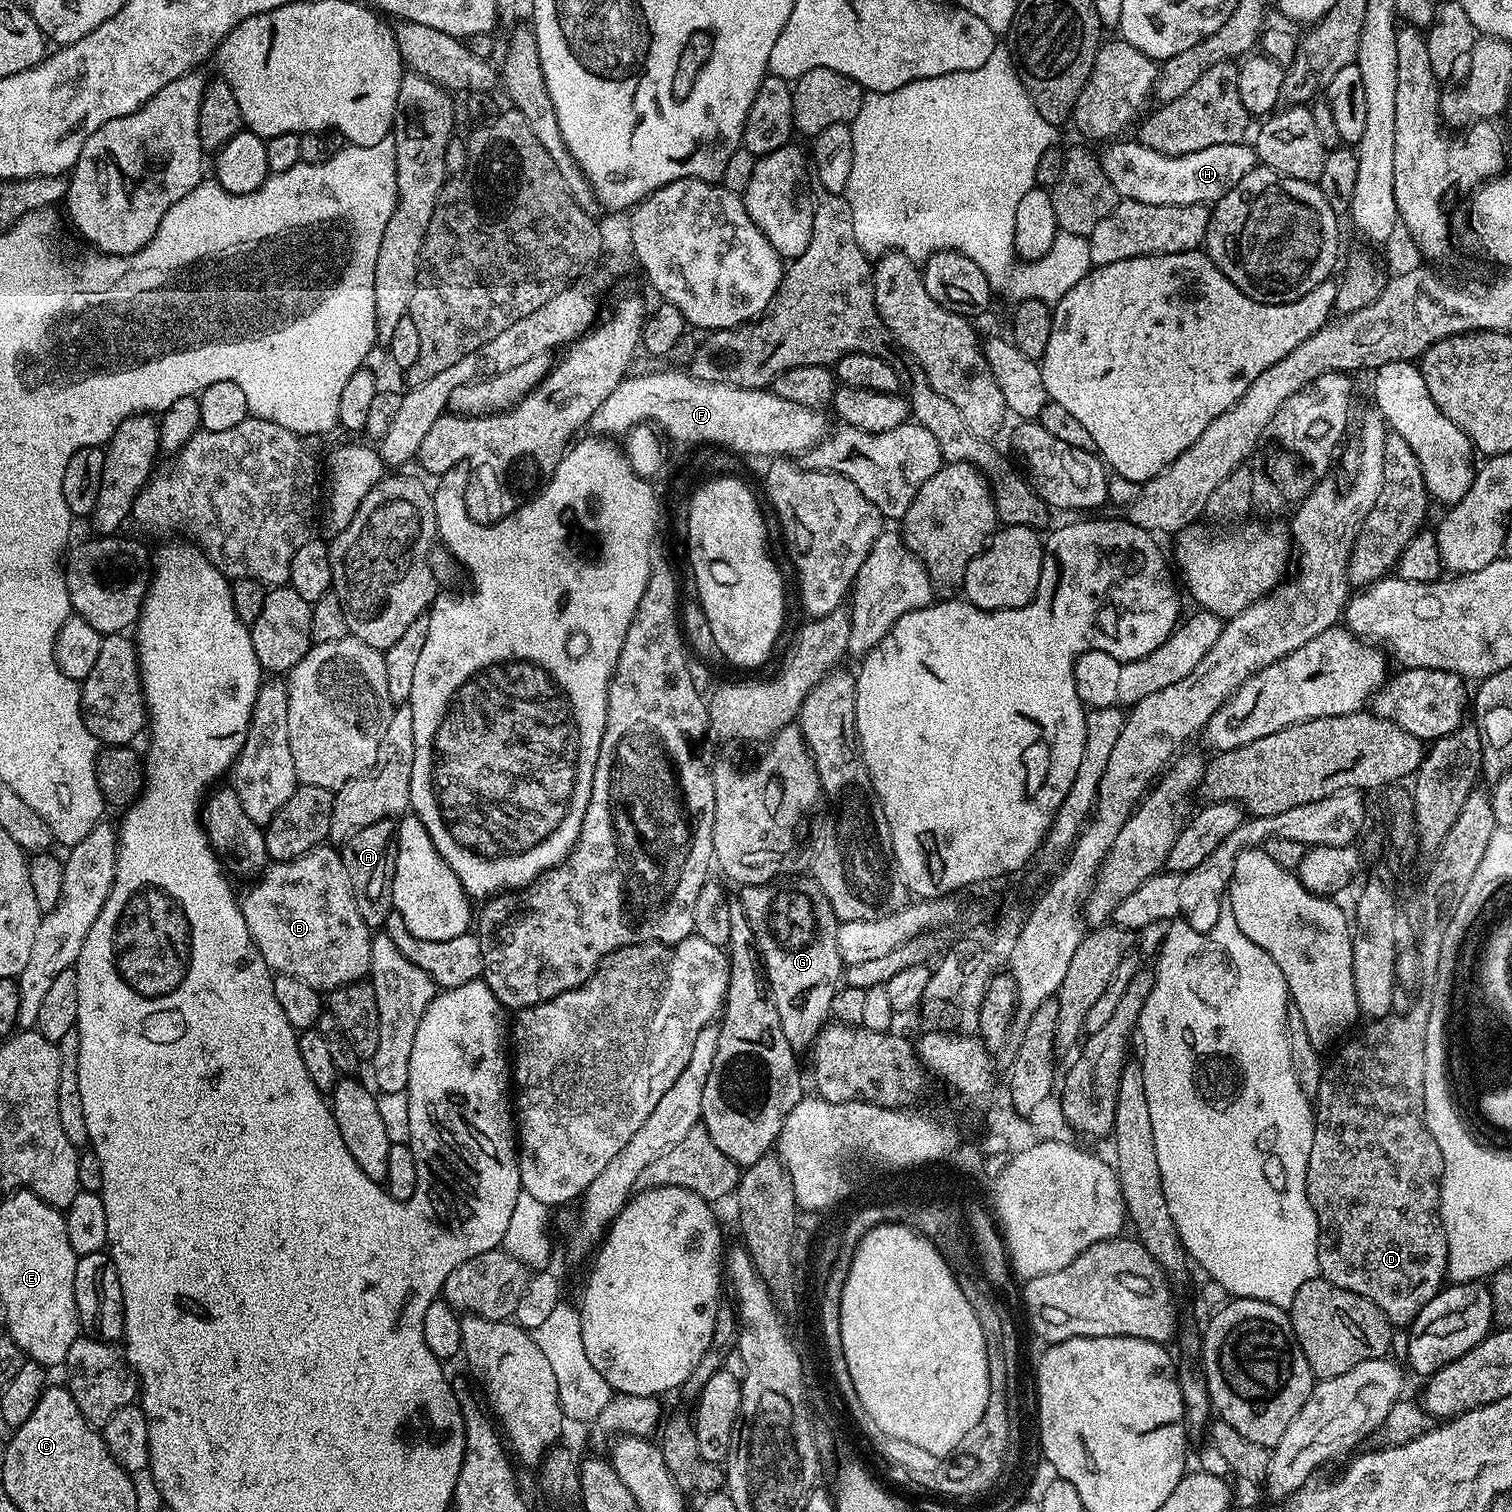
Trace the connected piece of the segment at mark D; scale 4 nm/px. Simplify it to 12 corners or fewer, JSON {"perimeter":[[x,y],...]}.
{"perimeter":[[1429,1014],[1324,1064],[1320,1276],[1394,1326],[1445,1287]]}

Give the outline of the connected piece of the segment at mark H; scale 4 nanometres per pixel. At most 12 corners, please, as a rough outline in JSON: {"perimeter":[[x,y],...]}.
{"perimeter":[[1112,142],[1117,197],[1211,206],[1250,169],[1251,143],[1167,156]]}

